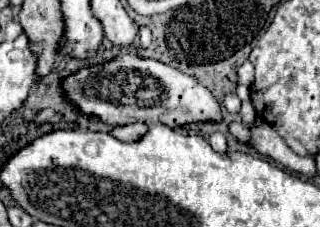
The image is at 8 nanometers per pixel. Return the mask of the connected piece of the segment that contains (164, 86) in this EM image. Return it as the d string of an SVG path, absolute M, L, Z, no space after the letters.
M119 54L117 58L113 58L109 62L85 66L85 68L65 76L61 80L61 88L65 92L65 98L73 106L77 106L77 110L83 116L95 116L103 124L109 124L109 126L121 126L121 124L133 124L133 122L143 122L147 126L153 126L153 124L161 122L171 128L181 128L185 124L193 124L193 122L221 122L219 102L193 76L187 76L187 74L179 72L177 68L163 64L159 60L141 58L137 54Z

